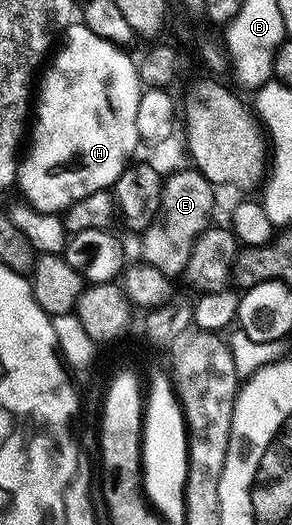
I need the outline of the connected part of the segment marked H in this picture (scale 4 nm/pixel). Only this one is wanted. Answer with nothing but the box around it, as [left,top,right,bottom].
[16,23,142,213]

